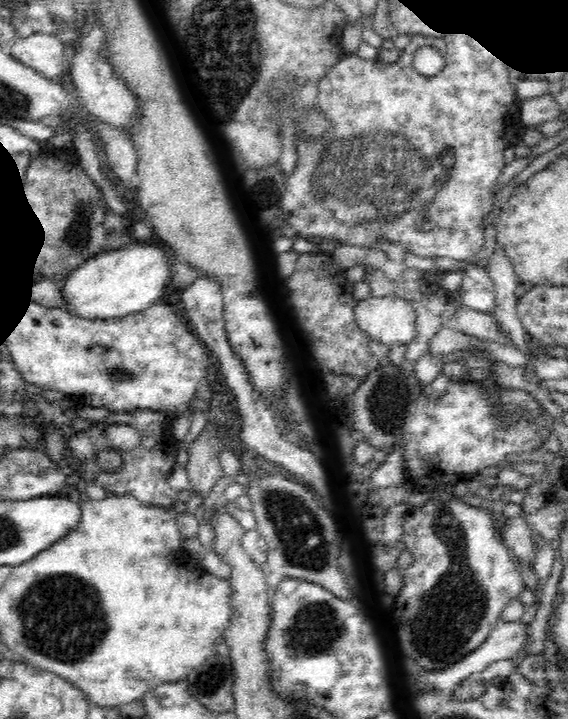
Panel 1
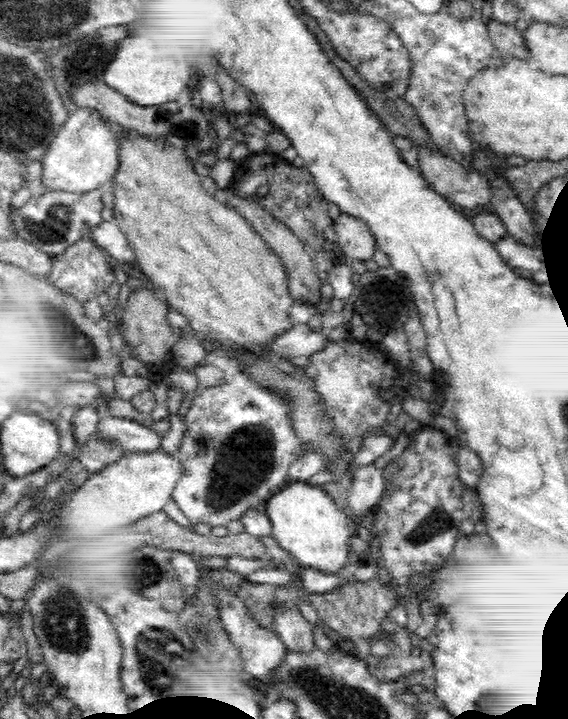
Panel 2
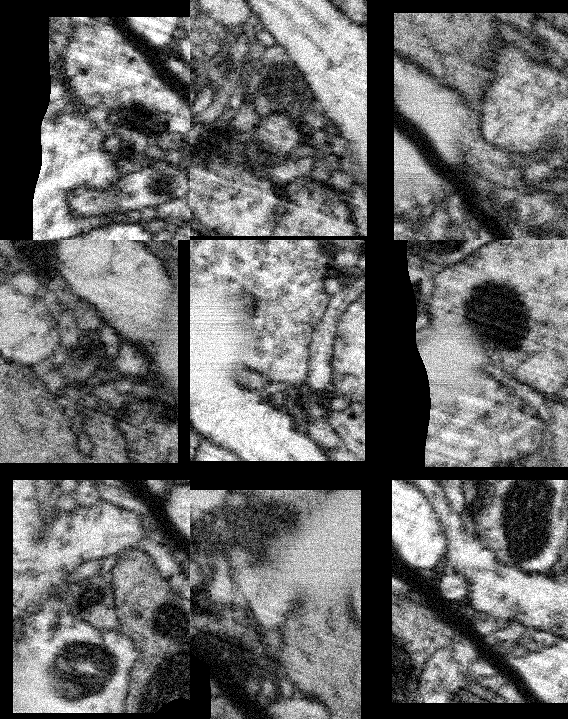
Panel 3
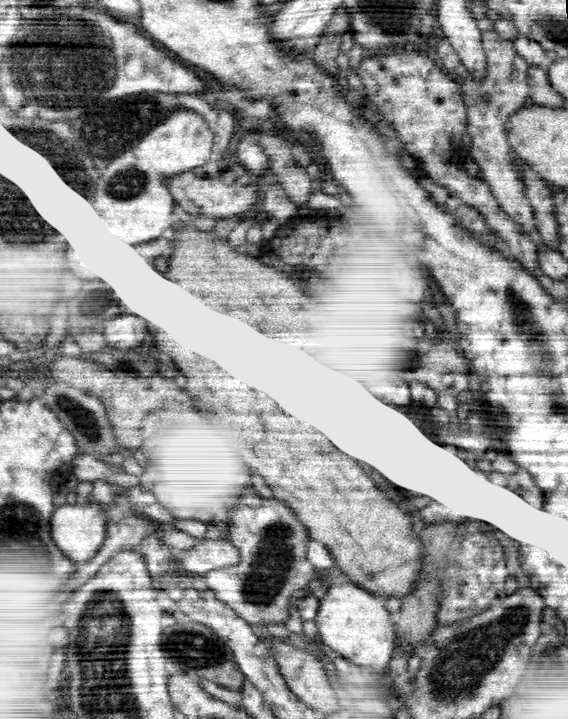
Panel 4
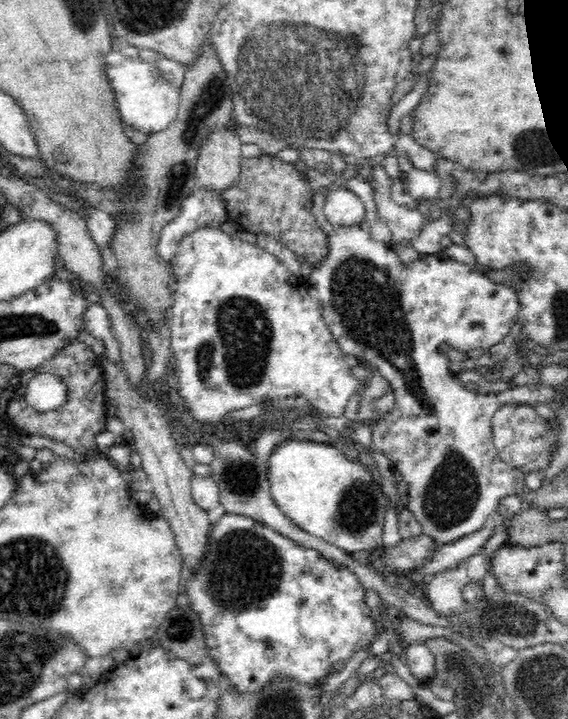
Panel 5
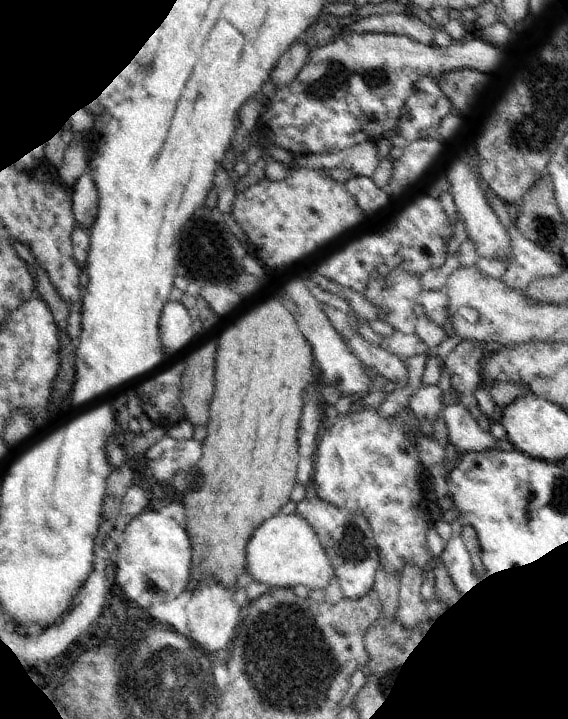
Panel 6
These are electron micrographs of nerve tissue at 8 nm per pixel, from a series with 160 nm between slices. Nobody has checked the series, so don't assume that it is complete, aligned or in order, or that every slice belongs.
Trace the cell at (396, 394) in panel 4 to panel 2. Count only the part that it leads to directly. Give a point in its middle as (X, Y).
(303, 341)

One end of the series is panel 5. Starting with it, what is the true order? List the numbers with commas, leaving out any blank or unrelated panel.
5, 1, 3, 6, 2, 4

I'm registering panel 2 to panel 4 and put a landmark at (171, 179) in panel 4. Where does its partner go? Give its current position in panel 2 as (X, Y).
(137, 115)

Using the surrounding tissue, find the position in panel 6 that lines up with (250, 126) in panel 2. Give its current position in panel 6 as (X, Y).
(133, 440)

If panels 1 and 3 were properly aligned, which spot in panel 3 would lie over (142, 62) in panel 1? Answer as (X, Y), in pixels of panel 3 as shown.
(262, 527)

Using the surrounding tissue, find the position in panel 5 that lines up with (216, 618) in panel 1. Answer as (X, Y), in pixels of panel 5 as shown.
(175, 560)

